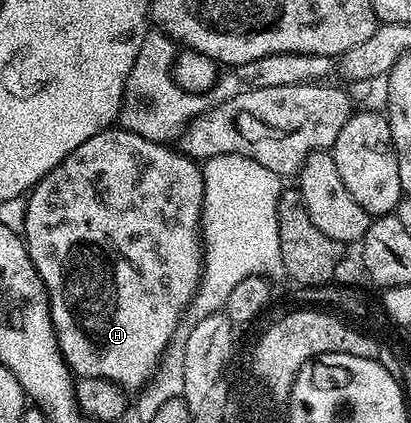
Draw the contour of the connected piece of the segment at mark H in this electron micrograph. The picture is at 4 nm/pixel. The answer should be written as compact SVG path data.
M120 125L95 133L95 137L83 141L75 153L67 153L47 177L43 177L26 198L26 221L23 238L31 261L49 294L51 321L59 349L65 364L77 377L100 377L120 383L126 392L140 392L157 373L163 356L170 350L169 342L181 323L181 311L188 312L193 295L201 284L203 266L203 240L201 237L201 210L205 196L205 173L202 164L190 155L183 154L176 146L147 140L139 133L126 131Z

